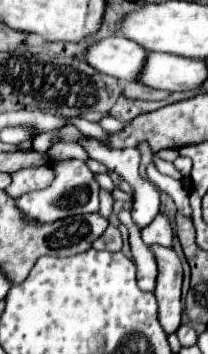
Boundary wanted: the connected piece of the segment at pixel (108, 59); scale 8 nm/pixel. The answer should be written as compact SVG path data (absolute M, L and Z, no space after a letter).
M107 37L87 49L87 63L119 81L139 81L139 71L143 71L147 55L147 49L127 37Z

